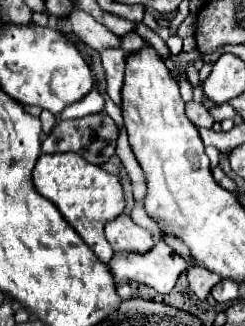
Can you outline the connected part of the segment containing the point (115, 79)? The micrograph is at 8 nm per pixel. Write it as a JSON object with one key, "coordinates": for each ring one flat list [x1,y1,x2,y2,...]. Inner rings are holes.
{"coordinates":[[105,49,99,51,101,61,107,73,107,93,117,107,121,107,121,85,125,71,125,53,121,49]]}

